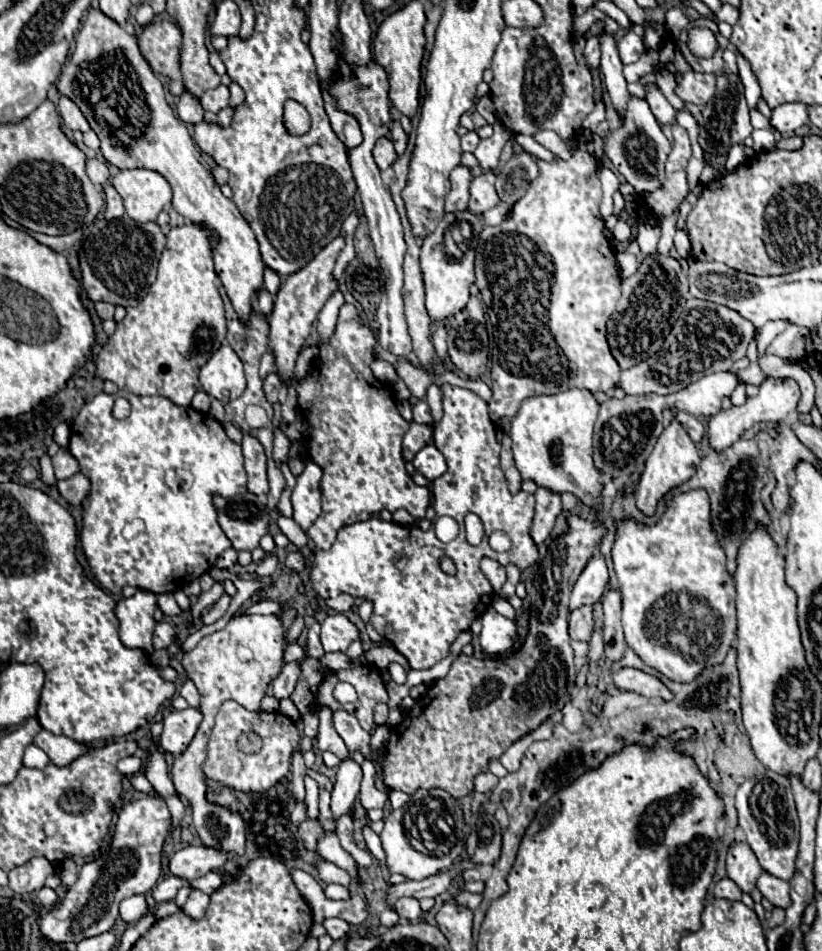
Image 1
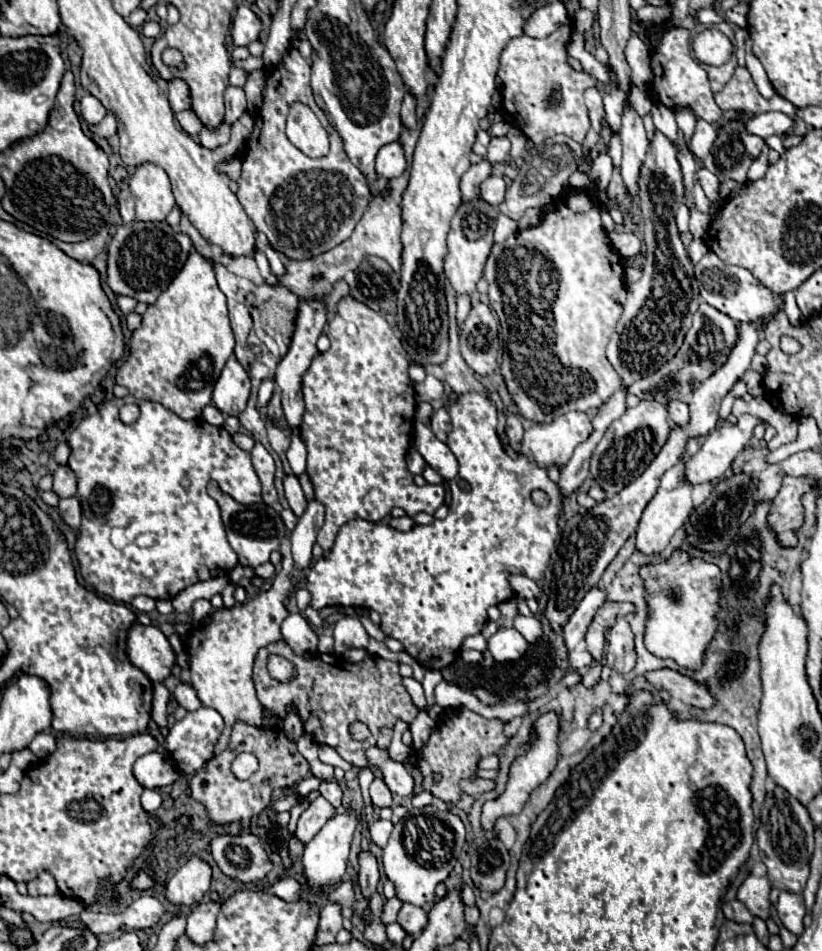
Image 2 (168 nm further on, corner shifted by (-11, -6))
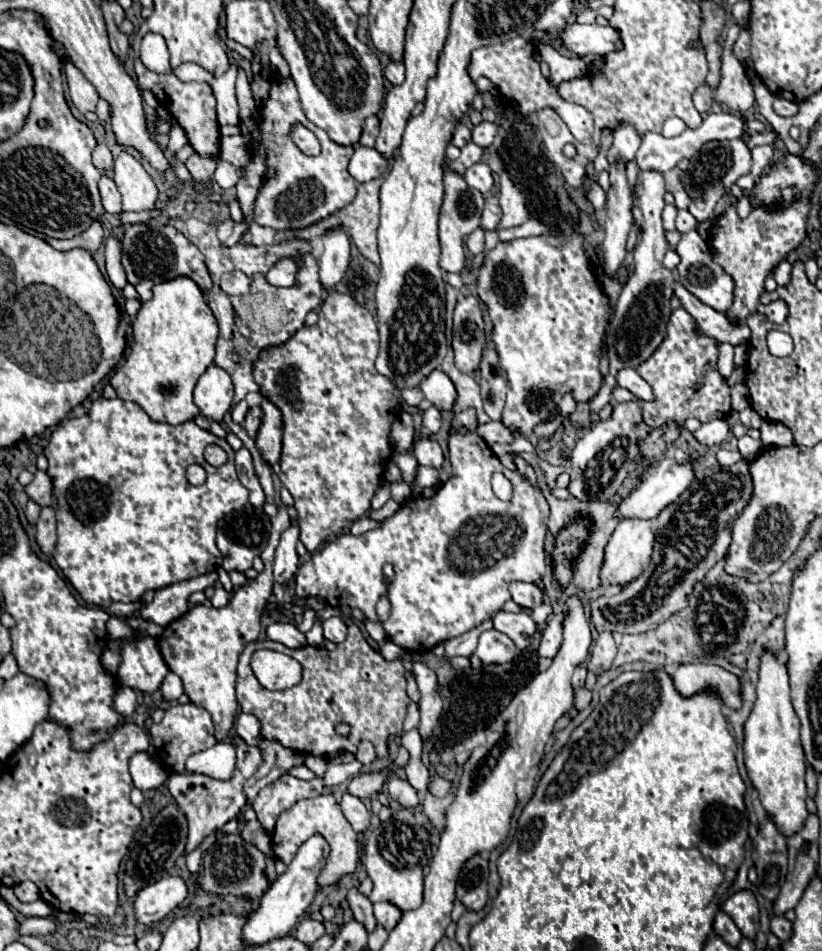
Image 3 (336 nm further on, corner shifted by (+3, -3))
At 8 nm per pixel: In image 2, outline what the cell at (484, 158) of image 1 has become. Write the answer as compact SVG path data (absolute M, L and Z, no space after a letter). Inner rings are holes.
M492 137L486 159L492 165L496 165L496 163L506 163L508 157L510 157L510 139L508 137Z

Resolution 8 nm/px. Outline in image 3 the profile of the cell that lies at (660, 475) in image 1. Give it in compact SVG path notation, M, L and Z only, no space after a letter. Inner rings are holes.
M620 520L616 526L612 538L608 540L604 548L604 560L600 568L600 580L604 584L616 584L616 586L626 586L634 578L638 578L648 564L652 556L652 546L654 546L654 532L650 530L650 520Z

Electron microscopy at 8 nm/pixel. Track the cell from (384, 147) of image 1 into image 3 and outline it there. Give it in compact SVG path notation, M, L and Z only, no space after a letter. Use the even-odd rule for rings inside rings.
M356 146L348 164L348 172L356 182L370 182L374 178L380 178L386 172L386 166L386 158L374 148Z

